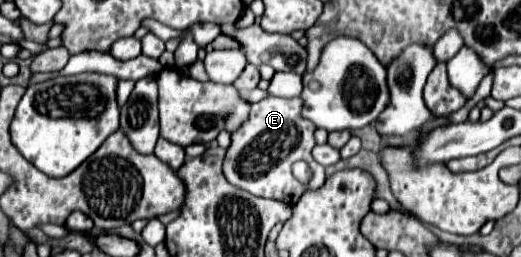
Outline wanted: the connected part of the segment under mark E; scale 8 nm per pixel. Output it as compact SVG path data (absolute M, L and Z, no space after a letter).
M266 97L252 105L250 119L232 135L232 145L228 147L224 159L224 175L226 179L258 197L282 199L288 205L294 205L306 187L292 175L290 167L294 161L306 161L312 169L310 189L320 189L324 185L324 167L314 163L312 147L314 141L314 123L302 119L302 99L282 99L282 97Z

